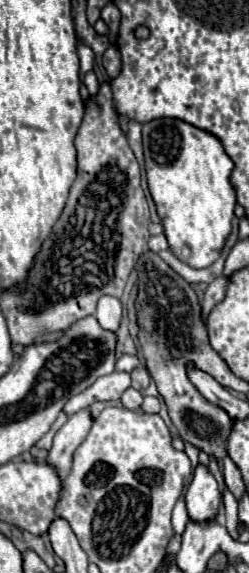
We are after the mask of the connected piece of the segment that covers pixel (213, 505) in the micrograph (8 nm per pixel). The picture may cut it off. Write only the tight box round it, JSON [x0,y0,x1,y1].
[185,465,221,523]

